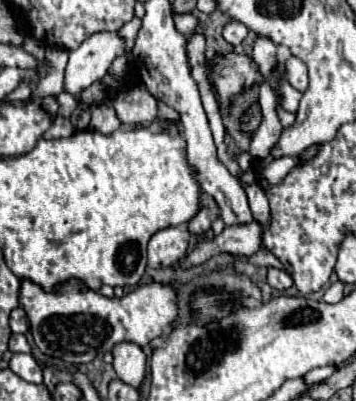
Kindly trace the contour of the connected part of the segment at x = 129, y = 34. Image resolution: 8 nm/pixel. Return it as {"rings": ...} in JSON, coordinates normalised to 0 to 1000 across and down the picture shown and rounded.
{"rings":[[[376,40],[376,45],[371,45],[365,55],[354,55],[354,65],[343,65],[331,80],[337,80],[354,100],[376,100],[382,85],[388,85],[388,75],[393,75],[393,65],[399,65],[399,50]]]}

